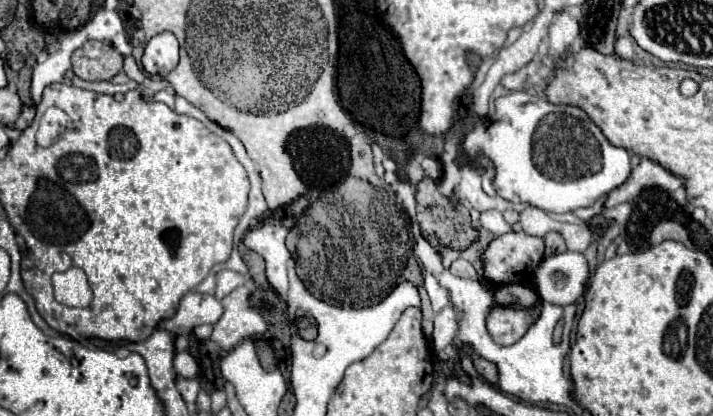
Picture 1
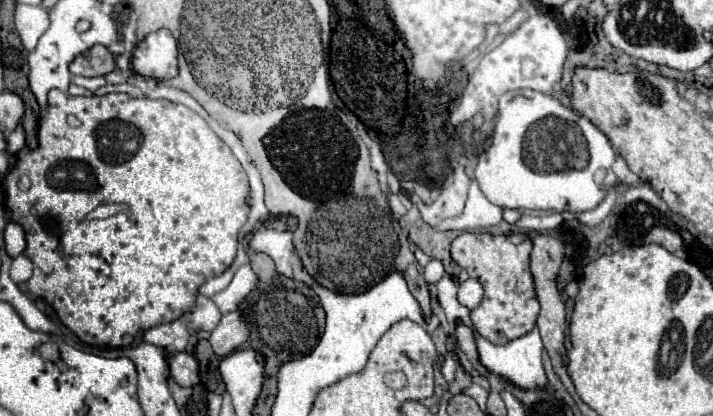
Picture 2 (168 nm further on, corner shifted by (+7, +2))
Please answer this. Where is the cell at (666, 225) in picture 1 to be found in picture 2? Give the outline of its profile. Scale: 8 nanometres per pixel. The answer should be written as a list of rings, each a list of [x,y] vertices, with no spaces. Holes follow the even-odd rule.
[[[663,226],[653,227],[644,237],[644,244],[661,244],[665,246],[669,252],[677,252],[683,248],[684,243],[680,234],[669,230],[669,228],[663,228]]]

